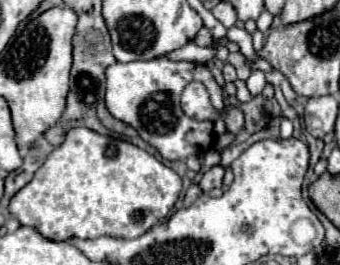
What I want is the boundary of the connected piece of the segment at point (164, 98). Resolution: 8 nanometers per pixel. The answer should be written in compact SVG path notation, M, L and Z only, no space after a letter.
M158 57L152 61L132 61L132 63L114 63L106 69L106 107L108 111L132 125L138 135L148 141L162 159L174 161L174 159L186 159L190 155L200 153L202 149L208 151L214 139L214 125L194 121L186 117L180 109L180 93L190 81L200 81L214 103L216 109L222 109L222 89L214 81L210 69L202 63L174 63L166 57Z

